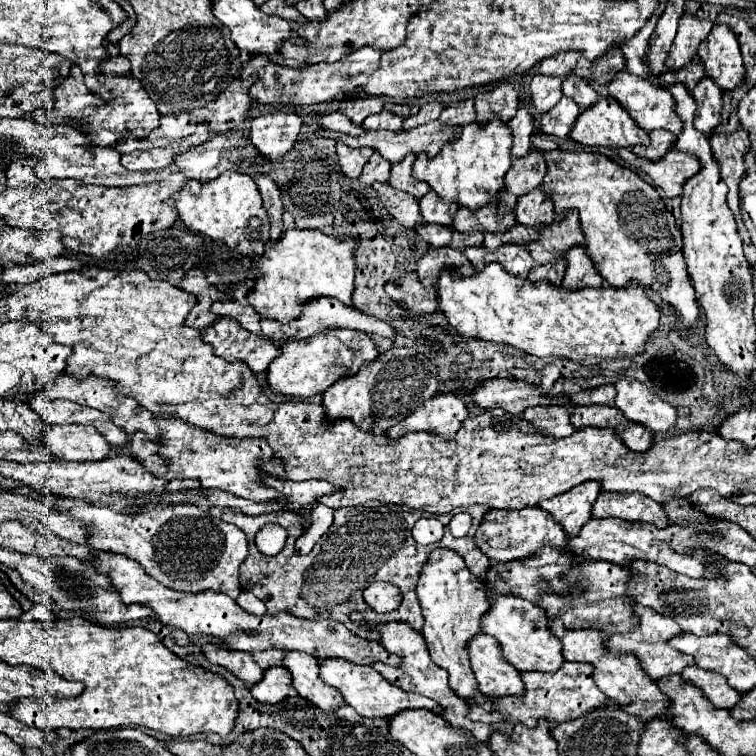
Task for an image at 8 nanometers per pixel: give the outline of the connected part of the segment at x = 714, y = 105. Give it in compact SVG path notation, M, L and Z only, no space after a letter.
M703 77L695 89L693 97L697 101L697 113L695 113L695 129L703 131L707 137L715 131L715 127L721 123L721 107L723 107L723 91L709 81L709 77Z

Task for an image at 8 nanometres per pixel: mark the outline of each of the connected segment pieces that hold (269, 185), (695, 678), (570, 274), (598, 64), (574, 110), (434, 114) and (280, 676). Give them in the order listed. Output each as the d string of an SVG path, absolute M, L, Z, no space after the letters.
M255 173L253 181L257 183L261 197L263 197L263 207L267 209L269 221L271 221L271 239L279 239L281 231L283 231L283 221L281 221L281 213L283 213L283 203L281 203L281 195L279 195L279 187L275 185L273 179L269 179L269 175L265 173Z
M695 665L691 667L685 667L683 669L683 679L693 683L695 687L699 687L703 691L703 695L715 705L715 707L725 707L725 709L731 709L733 705L737 705L737 701L741 701L743 693L735 691L727 681L725 677L717 675L717 673L709 673L705 669L699 669Z
M575 245L565 253L567 259L567 271L563 277L563 285L567 289L579 289L579 287L601 287L603 279L595 271L591 259L585 253L583 245Z
M617 47L617 49L611 49L605 57L599 57L597 61L587 61L585 57L581 57L575 73L585 77L601 97L607 97L605 85L623 67L625 67L625 59L623 59L621 49Z
M563 97L553 109L543 113L541 117L541 131L547 135L555 135L565 139L571 133L575 117L579 115L579 105L573 103L571 97Z
M431 101L431 103L425 103L417 115L411 115L403 121L403 129L411 129L411 127L417 127L417 125L423 125L423 123L429 123L429 121L435 121L441 113L443 105L439 101Z
M269 667L257 685L251 685L251 695L261 703L279 703L289 695L291 673L285 667Z

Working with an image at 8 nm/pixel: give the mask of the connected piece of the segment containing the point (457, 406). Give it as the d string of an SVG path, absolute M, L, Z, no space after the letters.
M439 393L419 405L417 411L411 413L407 419L393 425L393 429L389 429L385 435L395 439L411 431L433 431L443 439L451 439L467 417L469 411L459 395Z

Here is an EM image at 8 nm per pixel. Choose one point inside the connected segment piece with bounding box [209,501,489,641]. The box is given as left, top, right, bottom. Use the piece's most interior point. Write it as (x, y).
(368, 543)

